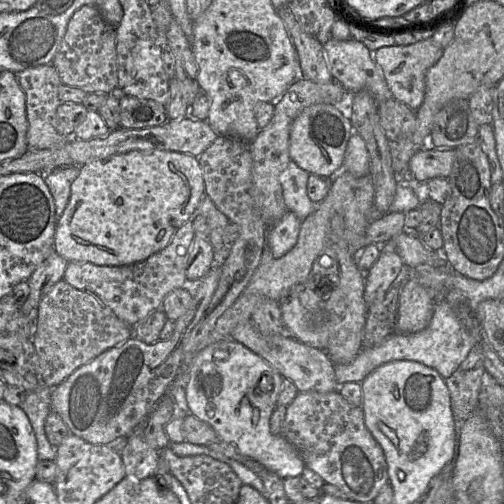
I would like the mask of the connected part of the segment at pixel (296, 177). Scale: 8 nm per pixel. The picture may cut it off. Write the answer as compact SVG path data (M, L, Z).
M290 160L287 168L279 176L282 194L288 211L294 213L301 221L309 216L315 209L307 195L307 182L309 173Z

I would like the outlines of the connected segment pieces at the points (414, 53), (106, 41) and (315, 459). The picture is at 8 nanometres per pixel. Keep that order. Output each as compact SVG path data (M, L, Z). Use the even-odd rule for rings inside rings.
M431 37L406 46L381 47L374 52L374 60L381 68L393 98L416 111L424 100L426 73L440 60L443 52L444 48L436 45Z
M95 5L80 7L68 22L52 65L65 85L78 87L86 93L112 93L118 85L116 27L105 21Z
M338 390L326 393L298 392L286 408L282 435L297 450L306 468L317 473L325 483L337 486L350 500L373 503L389 481L384 451L365 425L362 407L349 403Z

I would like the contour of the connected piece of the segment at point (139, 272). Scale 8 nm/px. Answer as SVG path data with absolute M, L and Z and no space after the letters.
M191 222L183 224L170 243L142 262L123 266L100 266L90 262L68 262L63 279L74 288L95 295L115 315L134 327L150 313L161 309L165 296L176 288L189 286L186 267L195 232Z

